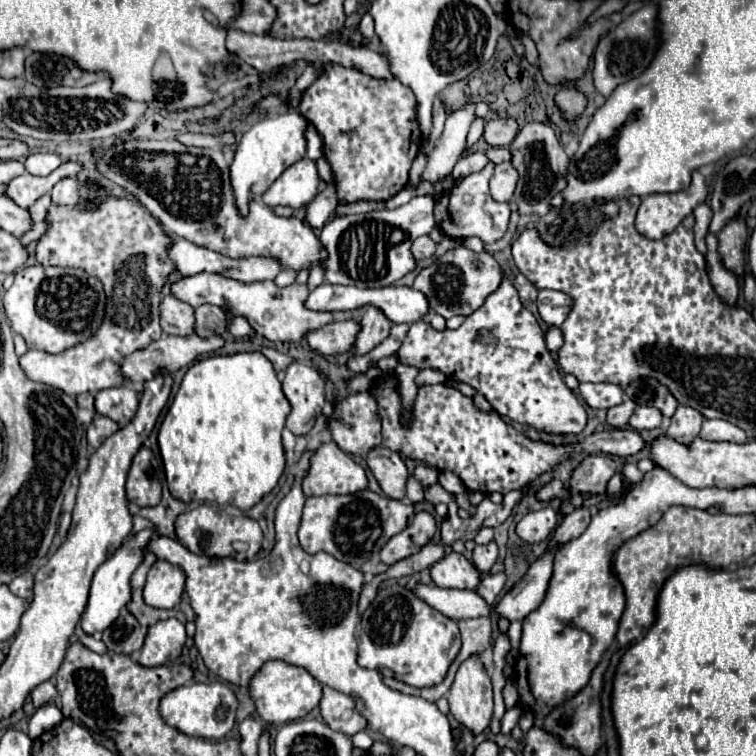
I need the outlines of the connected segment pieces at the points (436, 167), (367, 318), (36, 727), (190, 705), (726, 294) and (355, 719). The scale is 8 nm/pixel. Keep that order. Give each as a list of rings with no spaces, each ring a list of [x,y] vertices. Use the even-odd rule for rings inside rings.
[[[465,103],[457,111],[451,111],[443,135],[435,143],[433,151],[427,155],[427,167],[421,175],[421,181],[431,181],[433,185],[451,175],[453,165],[459,161],[459,155],[465,149],[465,137],[475,119],[475,103]]]
[[[367,307],[361,319],[361,331],[351,347],[353,355],[367,355],[371,349],[381,345],[391,331],[391,321],[375,307]]]
[[[45,703],[41,707],[35,709],[35,713],[29,719],[29,737],[37,739],[39,735],[43,735],[45,731],[53,729],[57,723],[61,723],[63,715],[61,709],[55,703]]]
[[[222,681],[212,683],[191,683],[183,685],[161,699],[163,719],[185,735],[201,739],[223,739],[235,725],[239,701],[230,685]]]
[[[707,233],[705,261],[707,261],[709,279],[711,279],[717,295],[725,303],[733,305],[737,301],[737,295],[739,295],[739,281],[737,281],[737,275],[721,263],[721,257],[719,257],[719,251],[717,251],[717,235],[713,235],[713,233]]]
[[[323,687],[323,699],[319,703],[323,721],[333,729],[339,731],[347,737],[365,731],[367,729],[367,719],[357,711],[357,705],[349,695],[339,693],[331,687]]]

